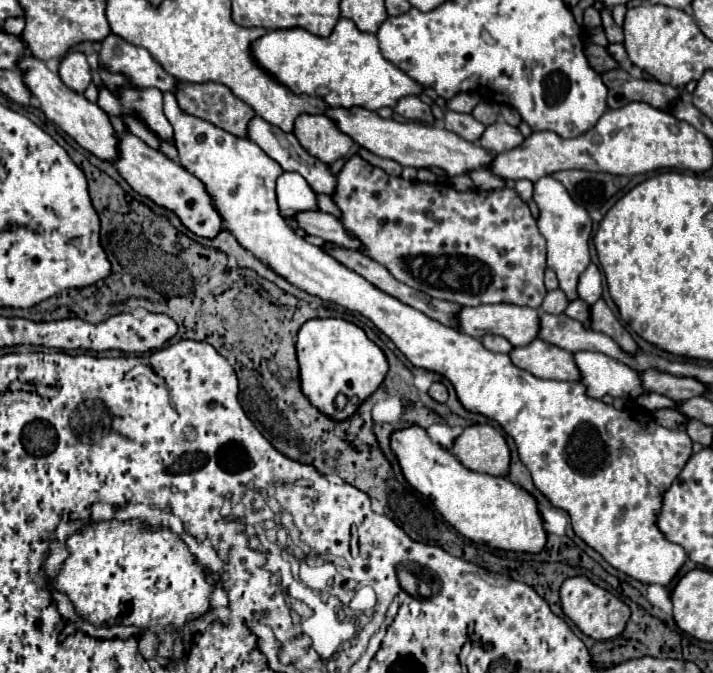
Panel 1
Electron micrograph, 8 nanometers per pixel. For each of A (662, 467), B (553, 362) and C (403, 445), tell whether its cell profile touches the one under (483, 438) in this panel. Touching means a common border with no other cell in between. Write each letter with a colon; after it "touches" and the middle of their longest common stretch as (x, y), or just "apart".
A: touches (498, 427)
B: apart
C: touches (474, 470)

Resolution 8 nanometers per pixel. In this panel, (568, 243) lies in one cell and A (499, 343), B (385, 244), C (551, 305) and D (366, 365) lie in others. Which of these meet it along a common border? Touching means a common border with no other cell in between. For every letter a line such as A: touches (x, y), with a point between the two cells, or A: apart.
A: apart
B: touches (545, 242)
C: touches (564, 293)
D: apart

